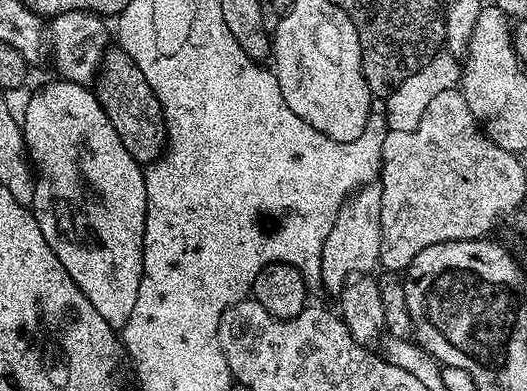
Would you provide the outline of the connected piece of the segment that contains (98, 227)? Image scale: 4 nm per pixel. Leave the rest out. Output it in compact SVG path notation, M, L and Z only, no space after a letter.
M56 81L47 83L42 90L34 89L32 91L33 99L27 107L27 114L23 123L25 148L30 163L35 167L36 174L31 209L39 224L39 232L43 232L47 244L51 244L51 252L55 252L55 256L59 256L59 264L63 264L63 268L67 268L67 276L71 276L71 280L75 280L79 292L83 292L83 296L87 296L87 300L91 300L95 312L99 312L99 316L103 316L103 320L107 320L107 324L111 324L115 328L123 328L131 316L131 311L135 309L135 296L139 296L139 284L143 276L145 217L147 216L145 171L142 163L136 162L131 156L131 152L127 152L127 148L123 148L123 140L119 140L119 136L115 136L115 128L111 128L111 120L107 120L107 112L103 112L96 93L88 85L80 82Z

